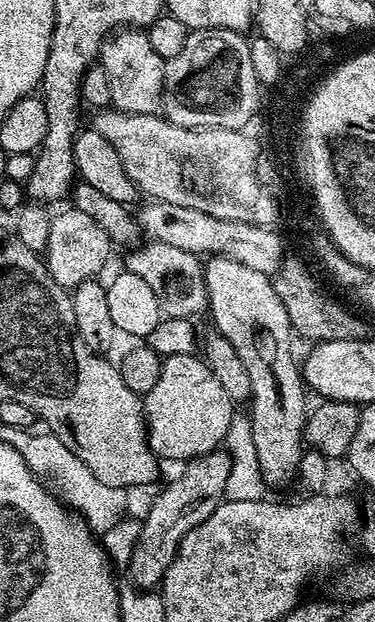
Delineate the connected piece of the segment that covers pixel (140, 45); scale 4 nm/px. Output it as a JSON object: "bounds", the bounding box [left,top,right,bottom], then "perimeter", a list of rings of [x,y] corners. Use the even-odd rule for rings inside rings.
{"bounds":[98,28,166,114],"perimeter":[[[124,28],[119,32],[113,33],[111,37],[105,41],[104,45],[100,47],[100,57],[98,59],[99,65],[106,68],[106,72],[110,75],[110,96],[112,97],[112,106],[117,110],[126,112],[127,114],[160,114],[162,110],[162,103],[164,101],[164,63],[166,59],[158,56],[158,52],[154,52],[154,48],[150,45],[147,33],[140,28]]]}

